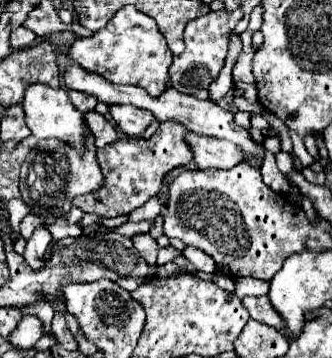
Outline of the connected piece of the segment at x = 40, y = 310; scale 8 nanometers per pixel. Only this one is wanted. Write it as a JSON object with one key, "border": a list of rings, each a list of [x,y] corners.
{"border":[[[40,301],[37,303],[23,306],[20,308],[23,316],[26,314],[35,314],[43,323],[44,335],[53,334],[52,331],[52,319],[54,316],[54,310],[50,304]]]}

